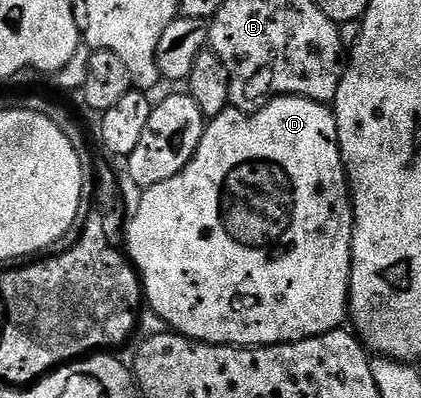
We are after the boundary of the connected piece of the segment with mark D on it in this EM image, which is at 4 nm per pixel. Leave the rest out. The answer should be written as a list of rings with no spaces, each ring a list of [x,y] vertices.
[[[273,97],[266,105],[260,106],[256,113],[243,113],[240,109],[227,108],[222,111],[222,115],[211,118],[205,124],[202,143],[198,151],[174,175],[174,179],[166,179],[166,183],[154,183],[154,187],[143,190],[135,202],[136,214],[131,214],[126,225],[126,252],[133,265],[136,266],[137,273],[140,274],[142,282],[142,297],[147,308],[153,309],[169,330],[175,331],[181,337],[191,337],[193,341],[203,341],[209,345],[235,345],[237,347],[255,347],[258,345],[285,345],[291,341],[301,341],[307,337],[317,337],[326,331],[334,331],[345,324],[348,312],[348,293],[351,291],[352,279],[352,240],[354,239],[354,211],[352,210],[352,191],[348,187],[348,173],[344,169],[344,160],[340,154],[340,144],[338,143],[338,123],[335,112],[325,102],[311,101],[305,97]]]

